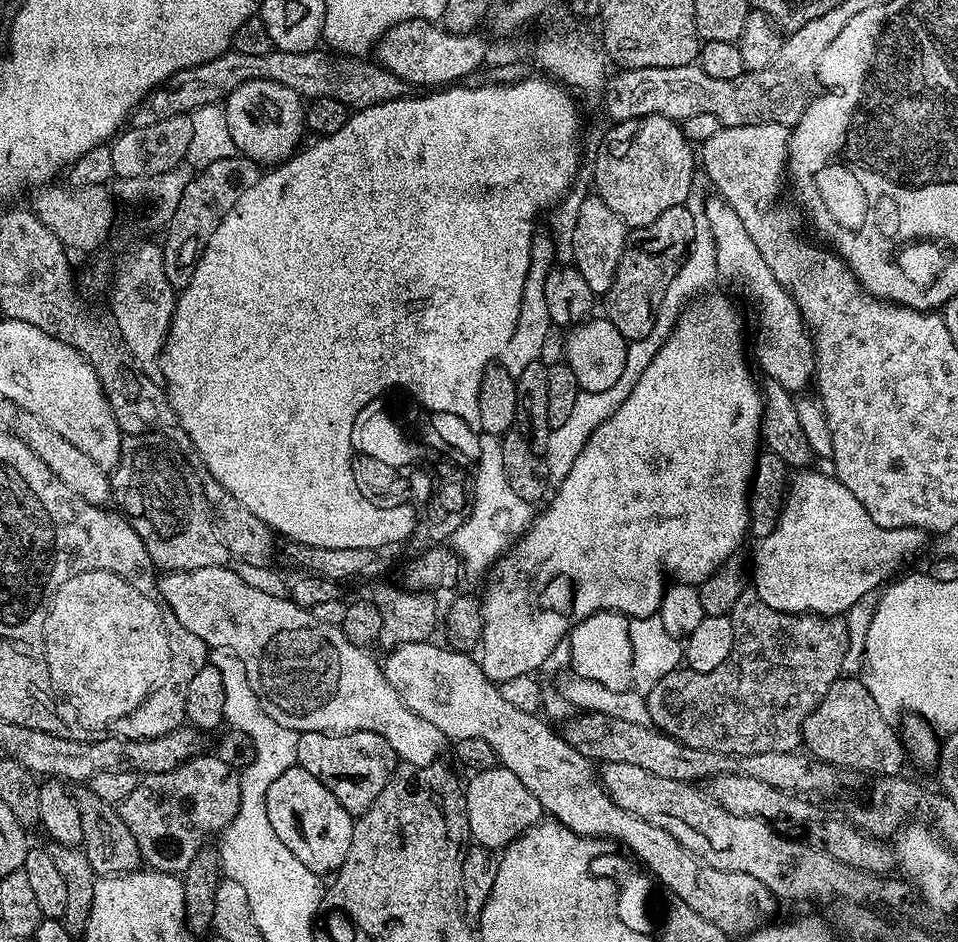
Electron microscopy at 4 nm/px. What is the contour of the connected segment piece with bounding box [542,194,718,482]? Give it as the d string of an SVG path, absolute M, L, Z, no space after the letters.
M699 194L689 196L686 201L686 207L690 210L690 214L694 214L696 233L684 256L684 261L680 263L678 274L674 274L674 278L670 278L670 286L666 286L666 294L662 298L660 309L656 311L656 321L650 334L646 338L638 338L629 343L626 350L626 370L622 374L622 378L618 378L618 382L614 382L614 386L610 386L610 390L598 390L597 392L581 390L578 399L574 401L574 410L570 410L570 418L566 418L566 422L562 422L562 426L549 431L548 445L542 455L548 464L549 477L553 481L559 482L567 478L570 474L570 466L574 466L574 458L578 458L578 454L582 450L582 446L586 446L590 434L594 434L594 430L598 430L598 426L602 426L602 422L606 422L606 418L610 418L610 414L614 414L614 410L618 410L618 406L622 406L622 402L626 402L626 398L634 390L642 370L646 370L646 366L650 366L654 354L658 354L658 350L667 342L681 311L695 301L692 299L699 292L704 292L711 286L712 279L717 279L718 251L715 250L711 226L708 225L707 216L704 213L705 201L705 197L700 197Z

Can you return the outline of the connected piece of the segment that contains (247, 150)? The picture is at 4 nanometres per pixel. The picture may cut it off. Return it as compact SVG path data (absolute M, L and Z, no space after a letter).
M273 80L242 82L222 105L237 153L249 156L261 166L275 166L287 160L301 147L300 139L306 136L305 101L294 90Z

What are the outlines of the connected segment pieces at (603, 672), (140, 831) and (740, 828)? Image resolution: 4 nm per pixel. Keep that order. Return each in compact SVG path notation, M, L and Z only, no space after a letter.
M595 612L590 618L580 620L566 640L570 646L569 667L573 675L599 682L608 689L628 688L633 679L629 623L627 617L612 612Z
M197 754L174 770L147 773L140 779L138 786L134 786L134 790L130 790L130 794L126 794L124 801L118 805L122 822L130 826L130 834L134 834L134 842L138 844L141 861L149 869L182 874L190 866L200 848L205 847L207 840L204 839L223 833L232 821L232 816L238 814L240 772L226 766L226 762L222 762L215 754L204 755Z
M618 762L617 764L605 764L599 769L598 772L599 781L604 785L604 789L612 795L612 801L615 802L622 810L630 810L630 814L638 814L638 818L646 818L646 822L650 822L654 826L658 826L662 830L666 830L666 834L670 834L675 838L677 842L686 849L687 852L692 852L697 856L699 860L703 860L705 864L714 866L718 870L730 870L734 874L751 874L753 878L758 878L758 882L762 882L767 888L774 893L781 901L784 900L828 900L827 902L839 902L842 900L853 900L855 904L867 904L869 906L879 905L881 909L894 908L898 904L902 903L907 898L910 888L903 879L897 878L897 880L888 880L892 878L881 878L877 873L864 872L861 868L852 868L846 862L842 862L838 858L834 858L829 852L825 852L823 848L817 846L812 842L805 842L802 840L789 840L786 836L781 836L772 825L767 824L764 820L758 818L746 818L745 816L739 816L738 814L730 814L726 810L722 810L722 806L717 804L715 800L704 796L699 792L699 787L692 784L683 784L677 780L671 780L670 778L658 778L658 774L650 774L650 770L642 770L639 766L626 766L626 762Z

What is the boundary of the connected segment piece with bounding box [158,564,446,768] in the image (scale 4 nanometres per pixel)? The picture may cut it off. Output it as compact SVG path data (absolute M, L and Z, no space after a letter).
M206 564L186 572L164 572L161 575L158 596L166 605L171 618L202 638L209 649L225 648L227 655L242 666L246 666L246 678L266 714L295 732L373 732L382 734L386 742L396 752L403 763L424 768L441 759L440 751L446 745L446 737L438 726L418 718L398 698L390 682L386 682L384 669L371 655L371 651L354 646L340 631L339 627L326 622L318 622L307 608L300 608L289 598L266 594L254 590L242 582L235 567L219 564Z

